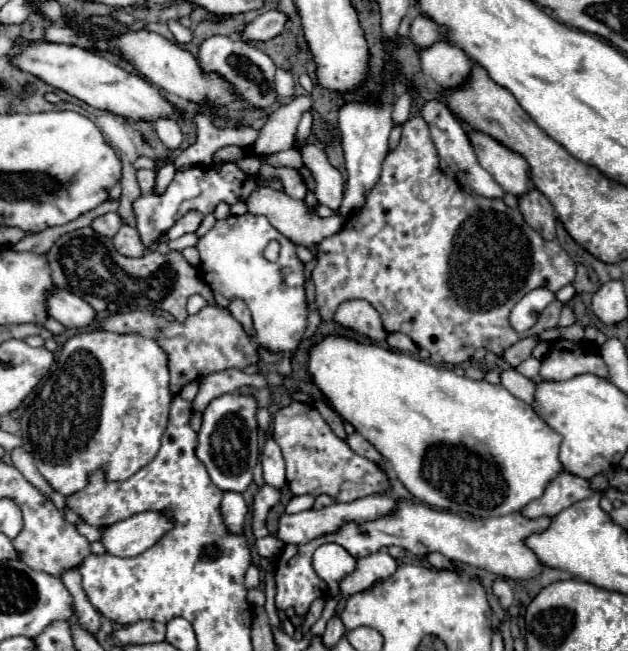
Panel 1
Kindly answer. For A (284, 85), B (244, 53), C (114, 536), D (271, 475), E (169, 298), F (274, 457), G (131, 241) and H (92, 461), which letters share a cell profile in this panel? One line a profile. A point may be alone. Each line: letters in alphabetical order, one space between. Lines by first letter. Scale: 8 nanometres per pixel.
A
B
C
D F
E
G
H

